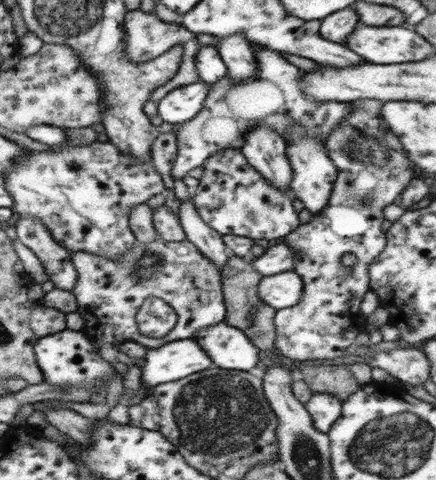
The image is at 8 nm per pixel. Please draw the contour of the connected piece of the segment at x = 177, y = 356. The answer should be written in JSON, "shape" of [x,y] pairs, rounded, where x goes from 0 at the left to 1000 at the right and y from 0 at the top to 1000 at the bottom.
{"shape":[[[440,704],[394,710],[358,727],[337,727],[323,765],[323,798],[333,794],[351,810],[369,798],[408,794],[489,763],[489,752]]]}

